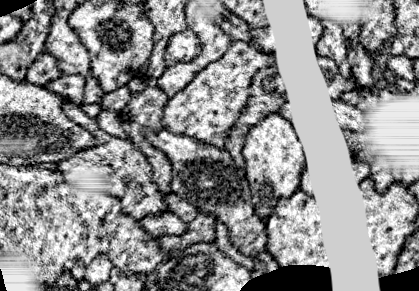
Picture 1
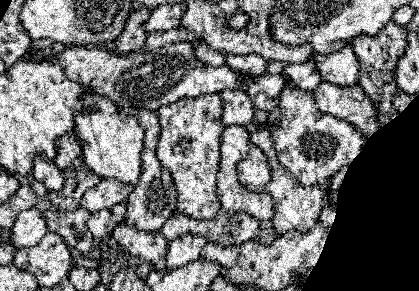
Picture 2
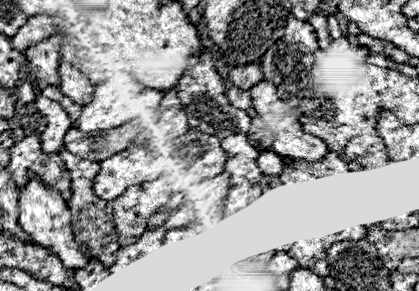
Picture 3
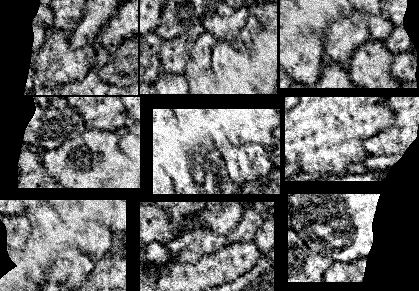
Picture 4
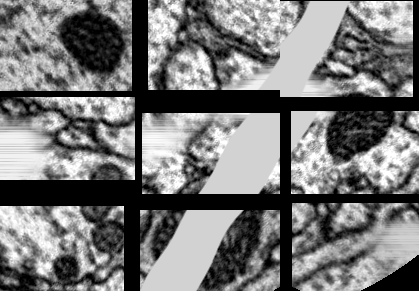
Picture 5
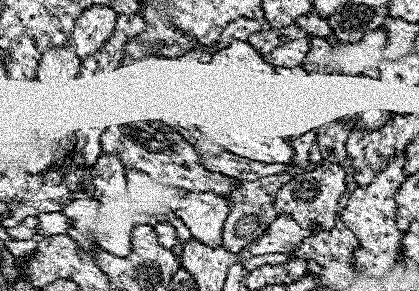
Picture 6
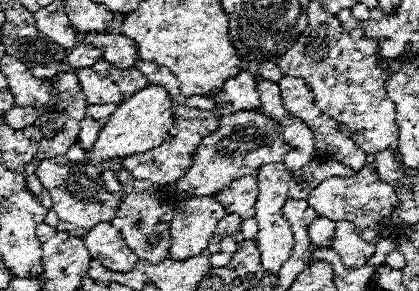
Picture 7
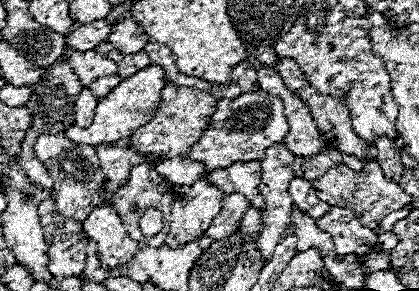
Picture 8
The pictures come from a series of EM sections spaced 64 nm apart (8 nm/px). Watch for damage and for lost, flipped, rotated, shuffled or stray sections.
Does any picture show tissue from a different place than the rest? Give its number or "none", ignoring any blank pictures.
5

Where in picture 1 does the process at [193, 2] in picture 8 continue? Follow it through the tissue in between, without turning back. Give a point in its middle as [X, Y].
[312, 235]

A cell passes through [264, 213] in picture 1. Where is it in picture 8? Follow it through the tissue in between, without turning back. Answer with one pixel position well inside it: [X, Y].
[132, 104]

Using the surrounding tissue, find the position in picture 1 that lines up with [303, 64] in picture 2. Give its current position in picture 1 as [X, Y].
[70, 100]

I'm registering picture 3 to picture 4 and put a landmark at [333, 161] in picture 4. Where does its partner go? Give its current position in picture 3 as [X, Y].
[186, 34]

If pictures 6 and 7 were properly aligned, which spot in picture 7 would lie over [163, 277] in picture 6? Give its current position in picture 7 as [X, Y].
[237, 284]

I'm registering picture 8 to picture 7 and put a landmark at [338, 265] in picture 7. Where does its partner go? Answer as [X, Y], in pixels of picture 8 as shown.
[333, 246]

